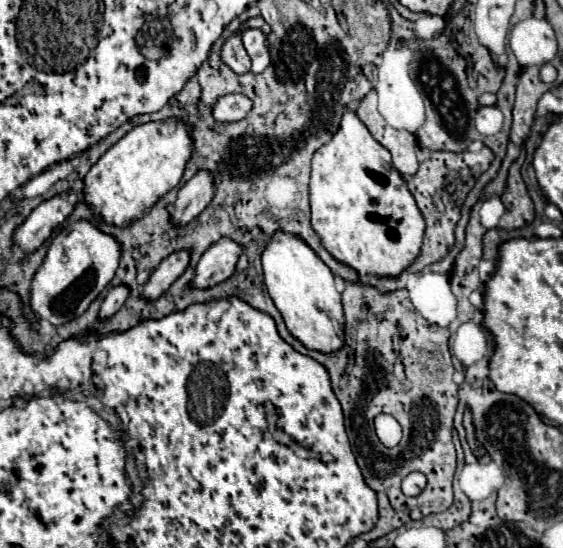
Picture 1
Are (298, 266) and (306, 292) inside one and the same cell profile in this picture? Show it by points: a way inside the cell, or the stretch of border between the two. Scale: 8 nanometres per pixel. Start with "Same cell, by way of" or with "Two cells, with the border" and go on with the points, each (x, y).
Same cell, by way of (301, 281)

